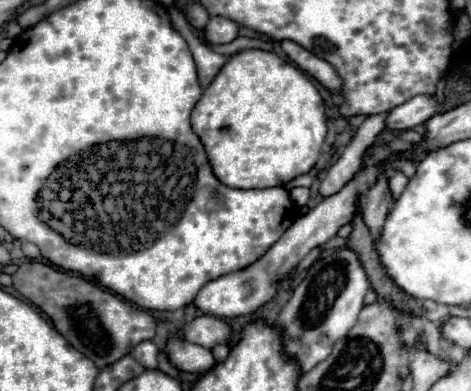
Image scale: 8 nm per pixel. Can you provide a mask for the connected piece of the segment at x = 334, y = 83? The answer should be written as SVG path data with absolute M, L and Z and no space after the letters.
M283 40L283 42L281 42L281 48L283 48L283 52L285 52L303 72L307 72L309 76L313 76L315 80L319 80L327 90L339 92L341 80L339 80L339 76L335 74L333 66L331 66L329 62L313 56L311 52L307 52L305 48L301 48L299 44L295 44L295 42L291 42L291 40Z

